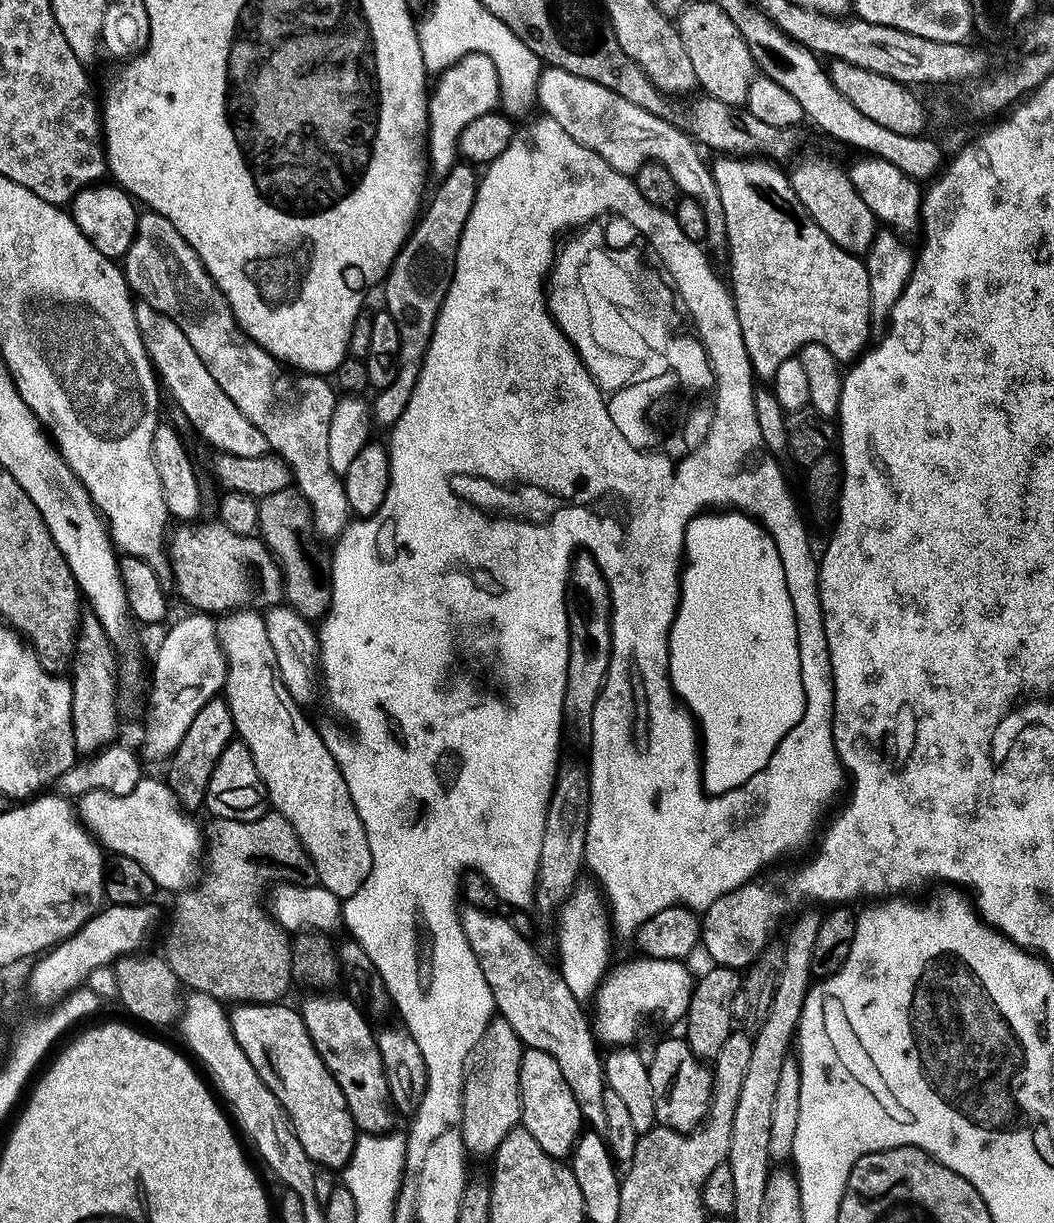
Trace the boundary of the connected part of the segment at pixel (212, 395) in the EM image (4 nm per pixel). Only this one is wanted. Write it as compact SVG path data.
M143 302L136 304L136 321L144 348L148 352L148 358L152 361L152 367L163 385L172 395L174 403L180 407L180 412L192 423L192 428L208 444L213 444L216 452L228 452L231 456L242 458L254 458L265 455L269 451L266 438L253 426L250 418L226 398L222 386L214 382L210 370L202 366L202 358L194 354L194 346L186 339L186 334L178 330L178 326L166 314L154 310L154 306Z

